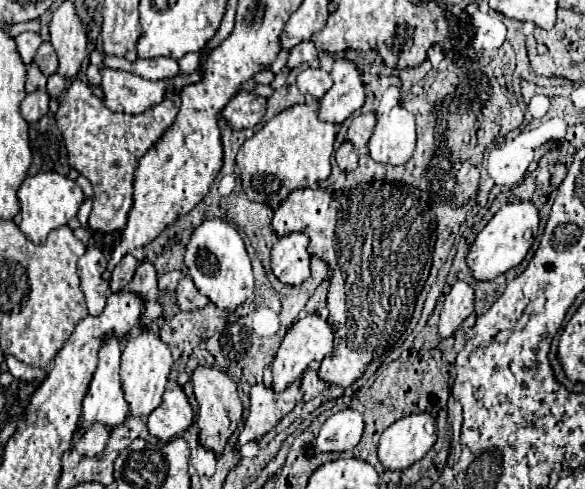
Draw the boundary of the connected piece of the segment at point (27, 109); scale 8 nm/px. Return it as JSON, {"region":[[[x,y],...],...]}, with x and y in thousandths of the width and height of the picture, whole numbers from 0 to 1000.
{"region":[[[65,184],[65,188],[55,188],[48,192],[38,213],[34,213],[34,233],[41,237],[44,249],[65,249],[79,229],[82,229],[82,188],[79,184]]]}

